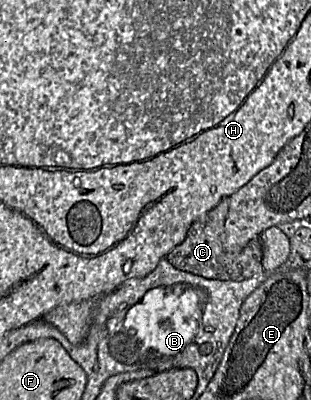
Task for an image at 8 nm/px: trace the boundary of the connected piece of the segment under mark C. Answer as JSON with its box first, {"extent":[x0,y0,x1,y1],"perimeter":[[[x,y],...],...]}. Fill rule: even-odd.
{"extent":[166,197,265,281],"perimeter":[[[226,197],[190,226],[183,242],[167,254],[166,260],[178,270],[222,281],[242,281],[265,272],[262,266],[262,247],[259,238],[251,240],[237,254],[224,250],[224,226],[228,210],[229,197]]]}

